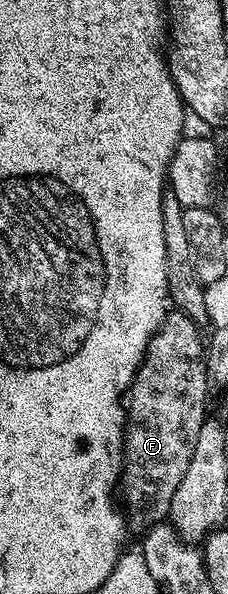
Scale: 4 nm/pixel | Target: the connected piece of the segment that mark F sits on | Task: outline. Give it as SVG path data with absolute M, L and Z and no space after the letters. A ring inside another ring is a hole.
M177 310L171 311L166 321L158 327L158 333L150 340L138 373L130 383L130 389L124 394L129 423L126 425L122 449L120 500L128 513L129 523L133 527L135 524L139 530L145 530L151 524L165 521L169 517L172 494L176 494L176 486L180 486L180 478L184 478L188 462L192 462L196 438L200 434L202 423L208 418L206 395L212 392L212 385L206 375L204 336L198 332L201 332L199 325L192 318Z

